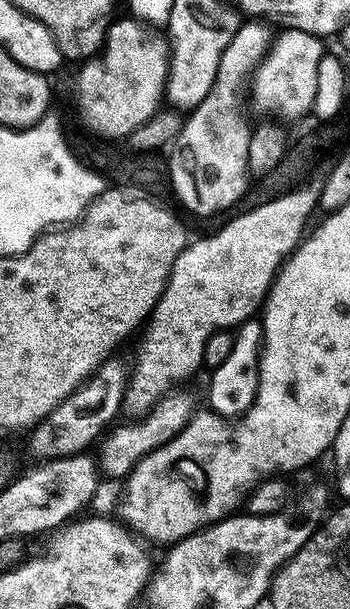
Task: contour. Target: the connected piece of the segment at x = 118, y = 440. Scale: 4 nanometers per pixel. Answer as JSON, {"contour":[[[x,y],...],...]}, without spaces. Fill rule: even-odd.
{"contour":[[[180,388],[163,398],[144,417],[133,421],[136,422],[133,426],[113,425],[98,442],[98,447],[100,446],[99,473],[103,477],[105,474],[106,477],[117,478],[117,480],[127,478],[128,473],[154,448],[158,448],[170,441],[178,432],[182,432],[182,428],[186,428],[186,424],[192,419],[193,413],[191,396],[184,391],[184,388]]]}

